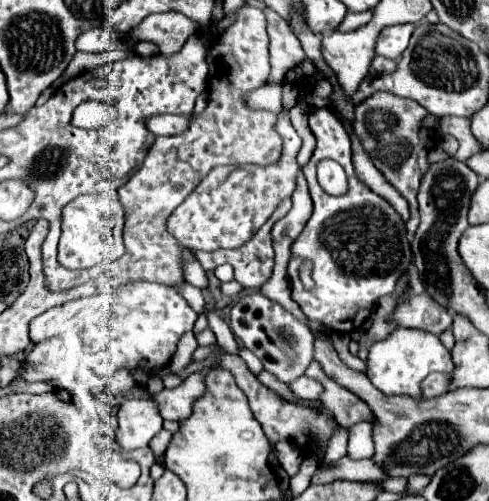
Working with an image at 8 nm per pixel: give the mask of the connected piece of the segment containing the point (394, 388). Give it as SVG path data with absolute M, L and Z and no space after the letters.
M398 328L396 334L390 334L386 340L376 342L370 348L368 354L368 378L370 382L384 392L386 396L390 394L406 394L420 398L420 382L432 374L432 372L452 372L452 360L450 352L444 348L440 338L436 334L430 334L426 330L414 330L414 328Z

